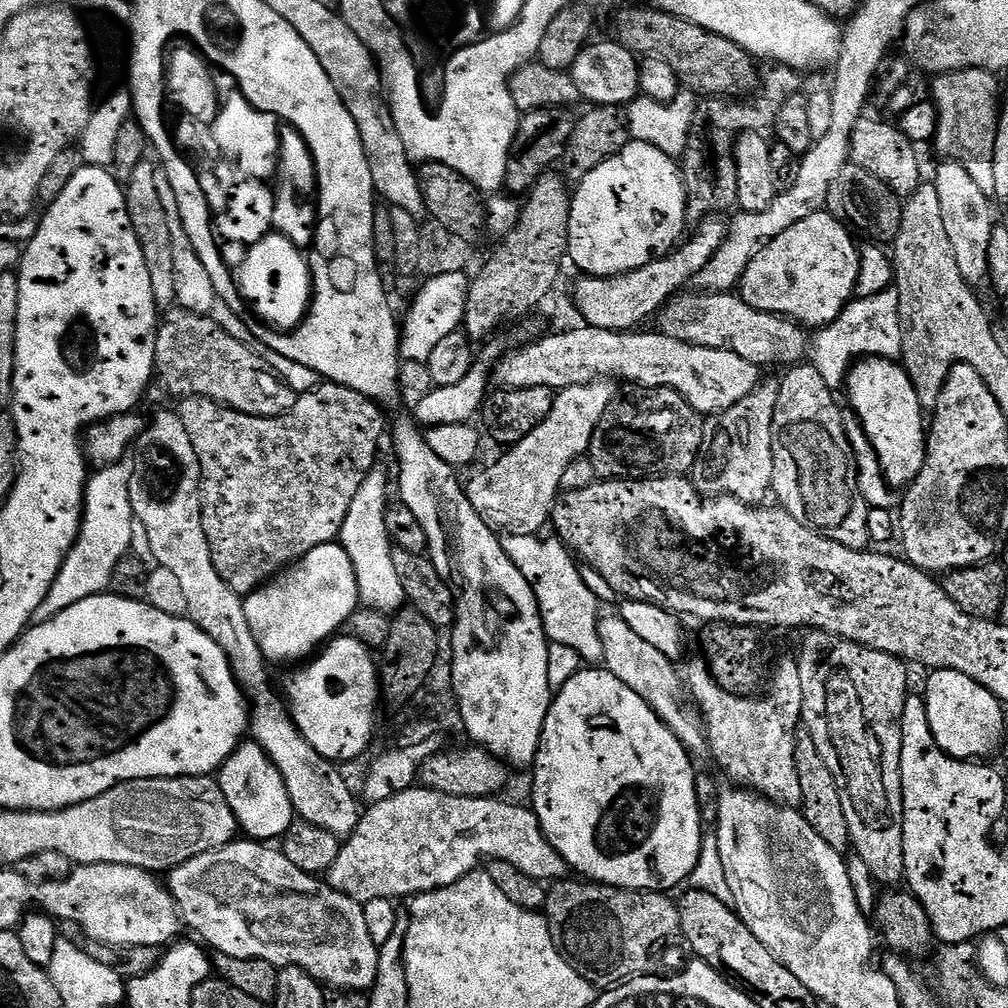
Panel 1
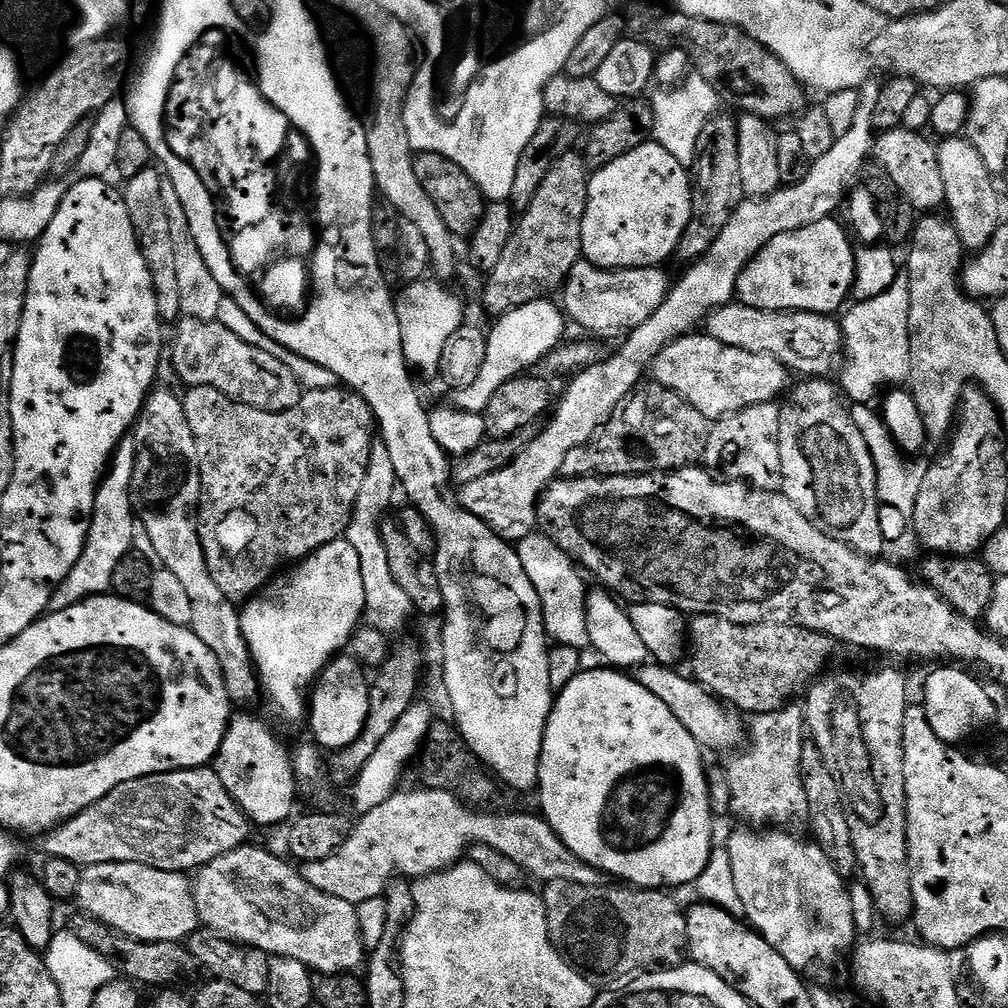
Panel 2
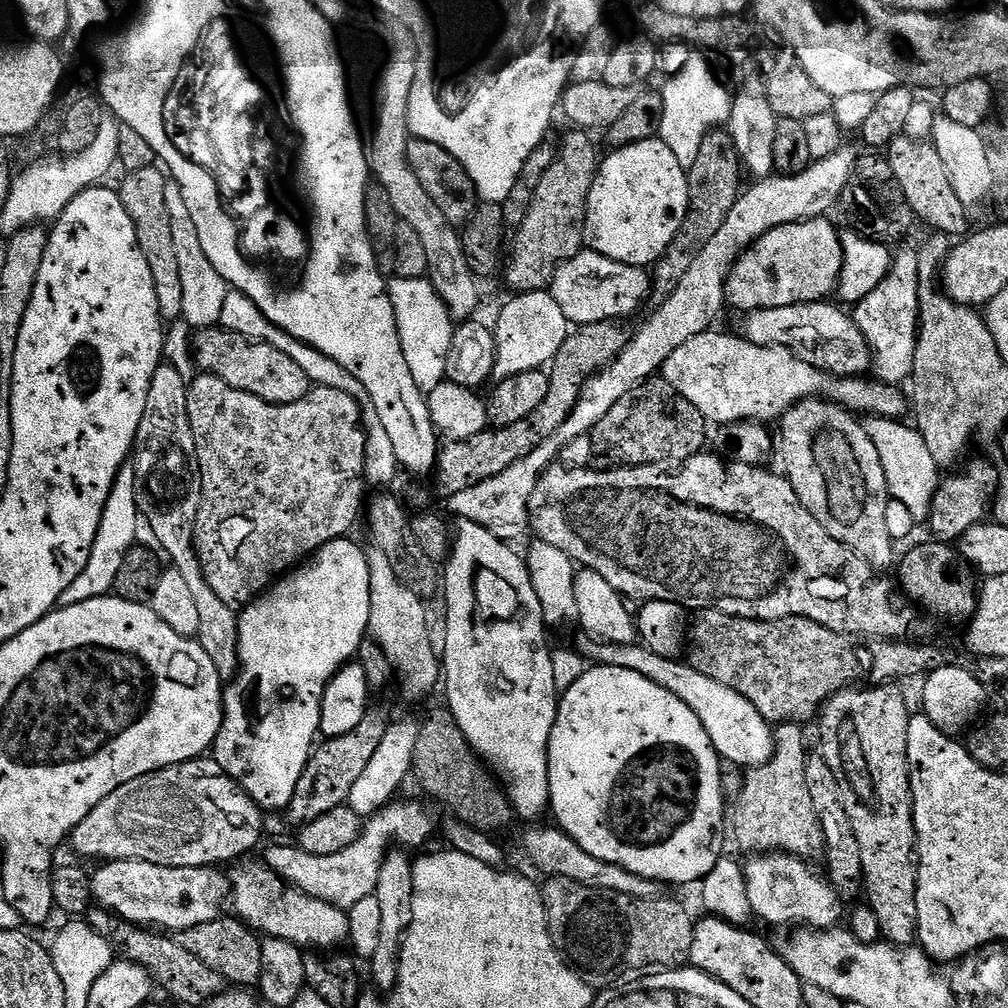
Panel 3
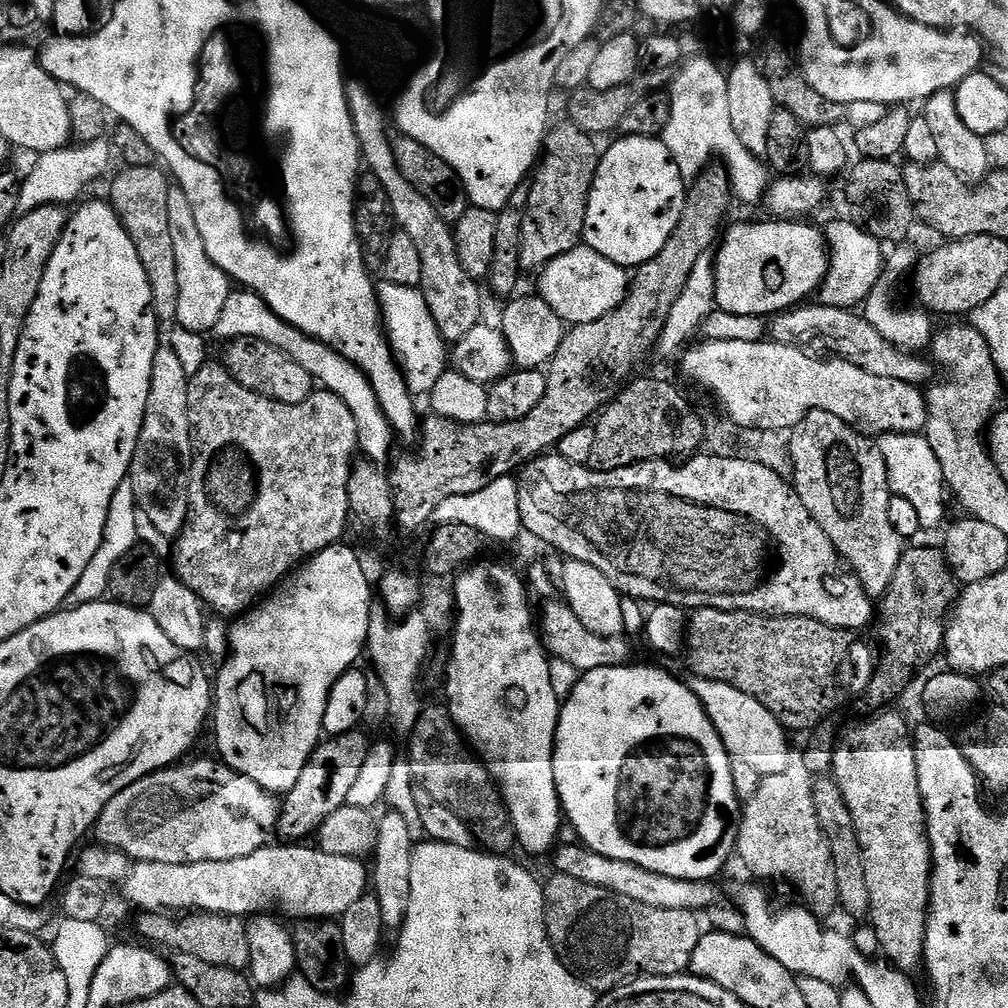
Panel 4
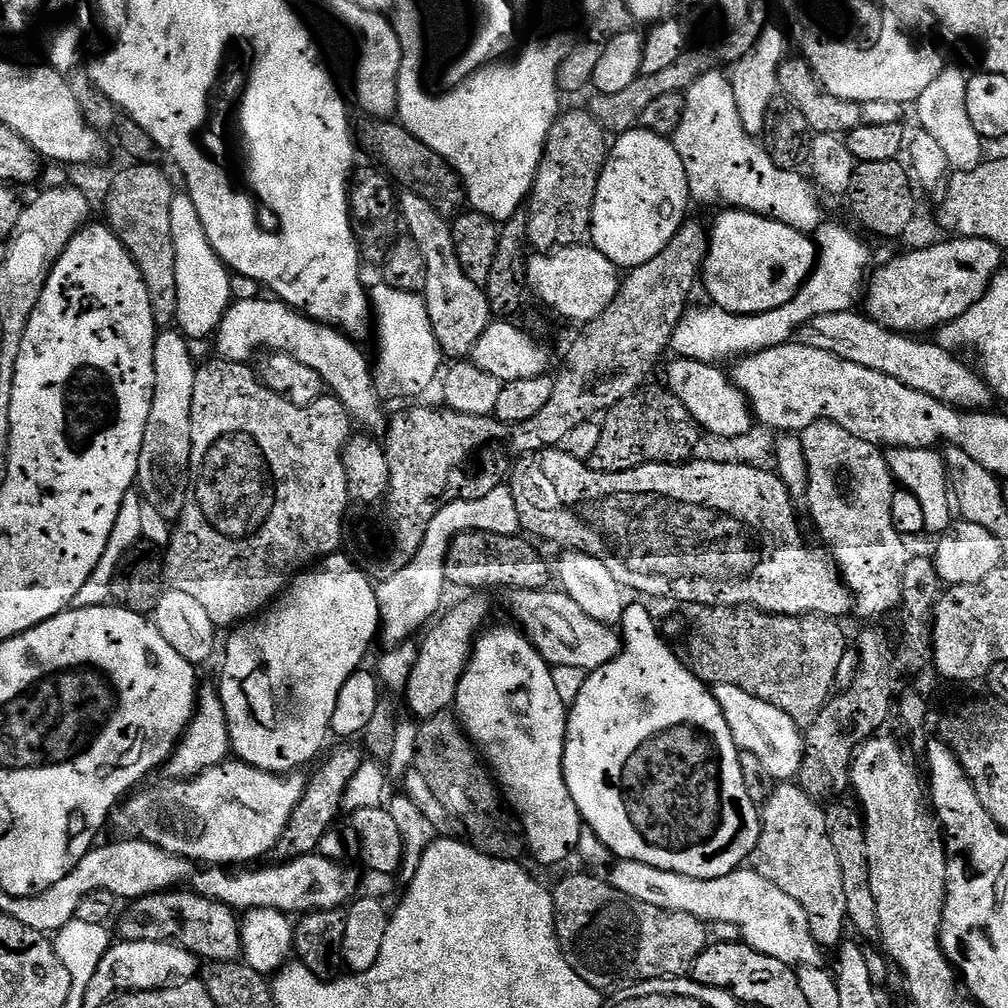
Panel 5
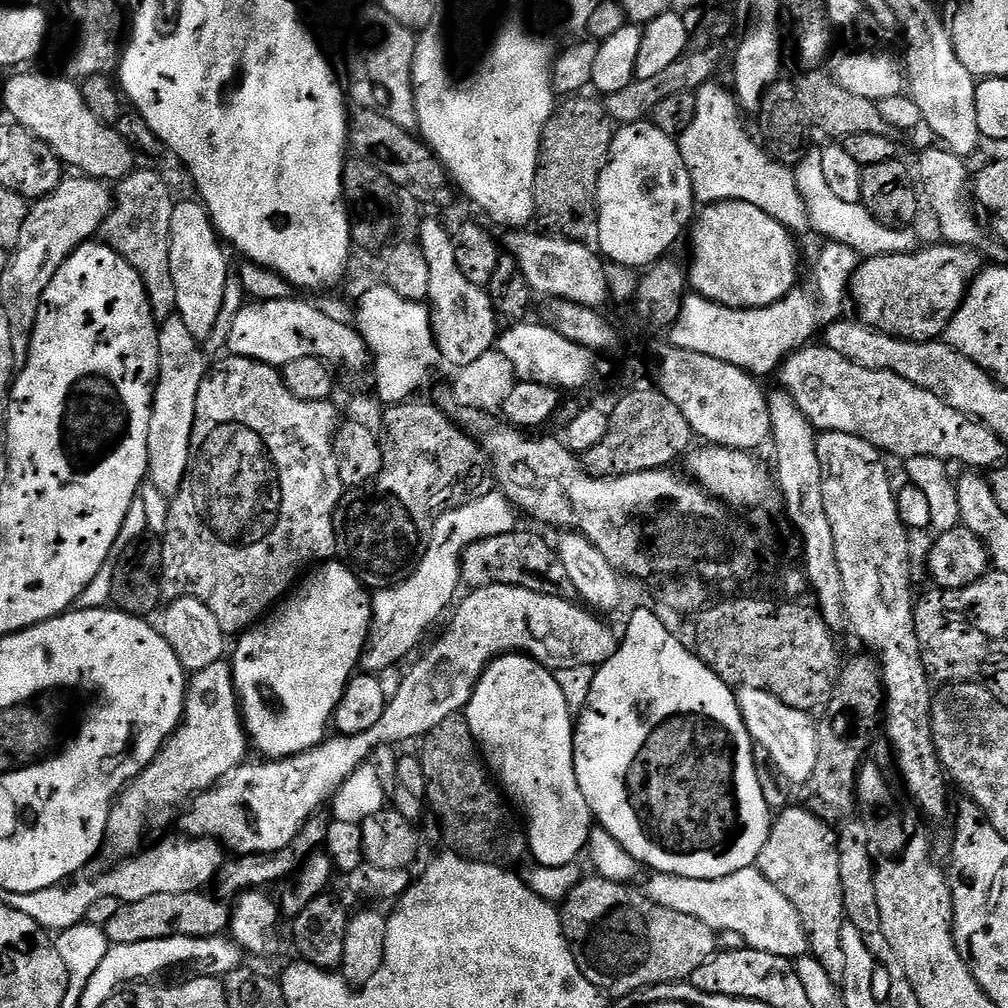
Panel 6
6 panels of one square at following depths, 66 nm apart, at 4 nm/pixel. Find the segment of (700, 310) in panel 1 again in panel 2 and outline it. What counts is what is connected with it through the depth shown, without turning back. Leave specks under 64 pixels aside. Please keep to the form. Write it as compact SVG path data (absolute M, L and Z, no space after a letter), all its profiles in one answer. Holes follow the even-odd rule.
M733 302L708 313L706 332L726 346L778 358L793 373L801 372L801 377L824 378L835 366L836 355L842 352L842 328L832 320L816 312L767 312Z

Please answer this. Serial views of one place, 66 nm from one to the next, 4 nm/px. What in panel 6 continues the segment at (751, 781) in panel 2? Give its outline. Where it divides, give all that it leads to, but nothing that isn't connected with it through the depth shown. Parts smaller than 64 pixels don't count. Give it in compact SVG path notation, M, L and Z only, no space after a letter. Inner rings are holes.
M785 807L773 819L766 846L762 846L758 867L767 880L774 882L774 886L778 886L778 890L782 890L786 898L790 898L790 906L798 910L802 918L802 926L808 935L808 952L820 963L822 970L830 974L833 982L840 985L846 974L846 961L842 954L842 926L846 922L846 917L842 894L842 870L838 866L837 833L829 821L819 820L813 812L808 811L807 807L799 807Z

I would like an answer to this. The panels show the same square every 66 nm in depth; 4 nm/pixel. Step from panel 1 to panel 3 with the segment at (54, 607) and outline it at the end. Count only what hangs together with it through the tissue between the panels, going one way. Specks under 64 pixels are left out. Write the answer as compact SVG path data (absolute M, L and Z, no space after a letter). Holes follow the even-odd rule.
M117 479L108 493L108 499L104 502L104 513L100 515L98 534L94 538L94 546L88 558L88 565L74 578L74 582L70 582L70 586L60 599L61 605L81 604L99 596L107 596L112 592L114 574L118 570L122 558L128 553L128 549L136 544L134 522L137 515L136 495L131 479Z

